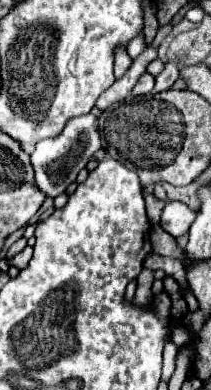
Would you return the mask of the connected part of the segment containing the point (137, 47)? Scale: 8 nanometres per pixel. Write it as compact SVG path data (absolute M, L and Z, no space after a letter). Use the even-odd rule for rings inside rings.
M140 32L138 36L134 36L134 38L128 42L128 56L130 56L130 58L136 58L136 56L144 50L144 46L146 46L146 42L144 42L144 34Z

